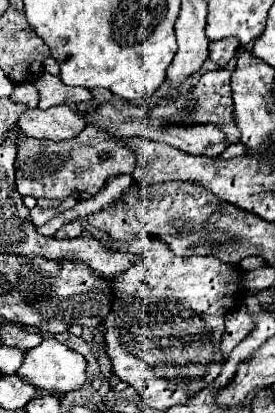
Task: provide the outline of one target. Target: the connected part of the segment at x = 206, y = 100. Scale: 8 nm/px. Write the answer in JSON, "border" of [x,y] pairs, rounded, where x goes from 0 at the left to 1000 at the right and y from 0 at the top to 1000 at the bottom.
{"border":[[[760,172],[745,177],[716,211],[709,215],[687,215],[673,225],[644,225],[644,230],[622,230],[600,240],[578,245],[578,254],[542,274],[549,283],[571,283],[571,288],[593,288],[593,293],[629,293],[629,298],[658,298],[658,303],[716,303],[716,298],[767,298],[767,303],[789,303],[825,332],[840,346],[869,346],[869,312],[847,293],[847,269],[840,269],[840,254],[847,254],[847,235],[840,235],[840,177],[833,172]]]}

